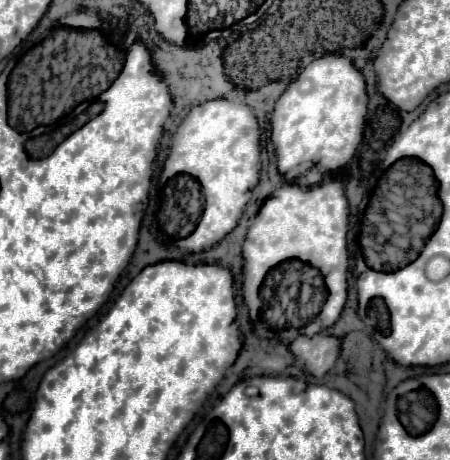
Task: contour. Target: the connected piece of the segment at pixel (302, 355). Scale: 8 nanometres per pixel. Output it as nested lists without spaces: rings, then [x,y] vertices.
[[[318,333],[314,337],[296,337],[290,343],[290,351],[314,377],[324,377],[324,373],[332,369],[338,359],[340,339],[328,333]]]

